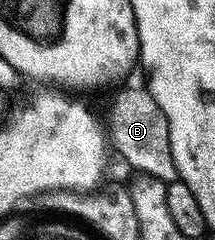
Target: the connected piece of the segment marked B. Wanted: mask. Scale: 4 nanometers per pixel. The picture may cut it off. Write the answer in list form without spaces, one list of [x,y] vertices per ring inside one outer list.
[[[130,87],[117,95],[110,111],[108,131],[113,150],[118,151],[134,169],[133,172],[153,176],[166,184],[179,178],[173,154],[170,153],[169,122],[147,88]]]

